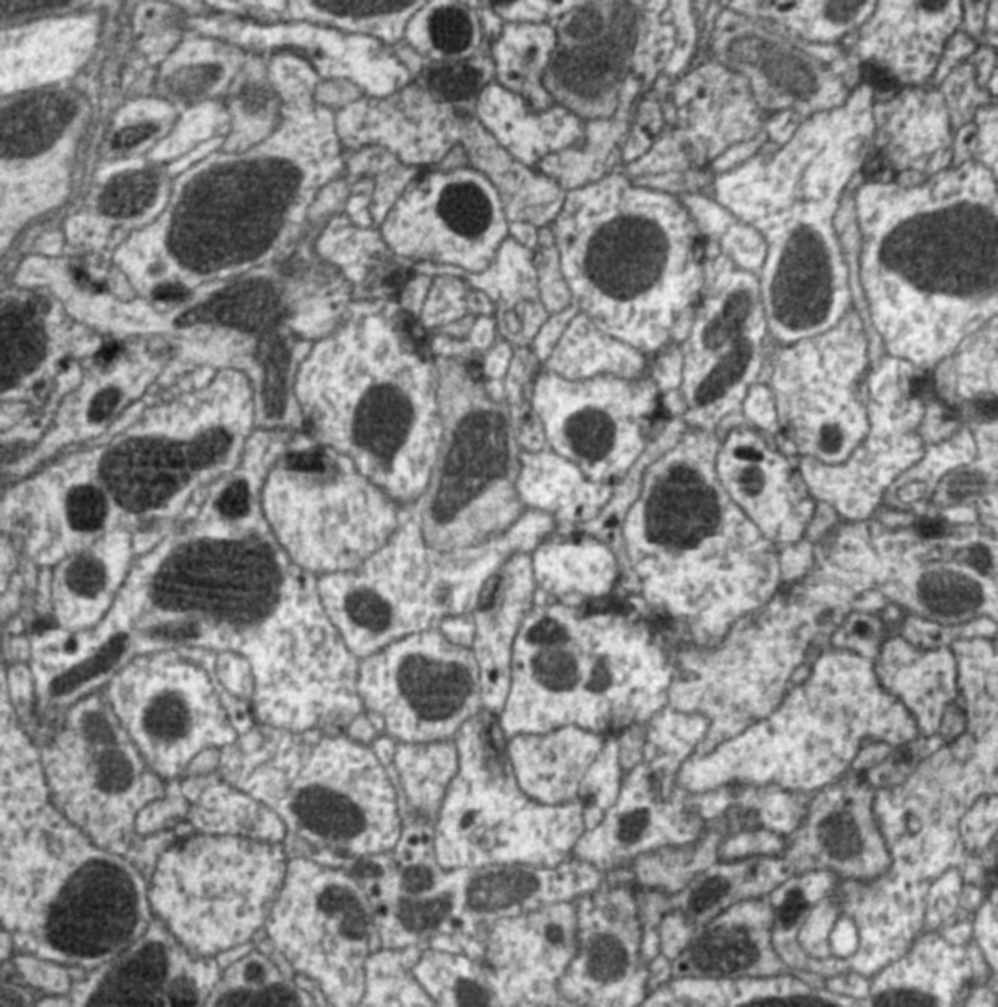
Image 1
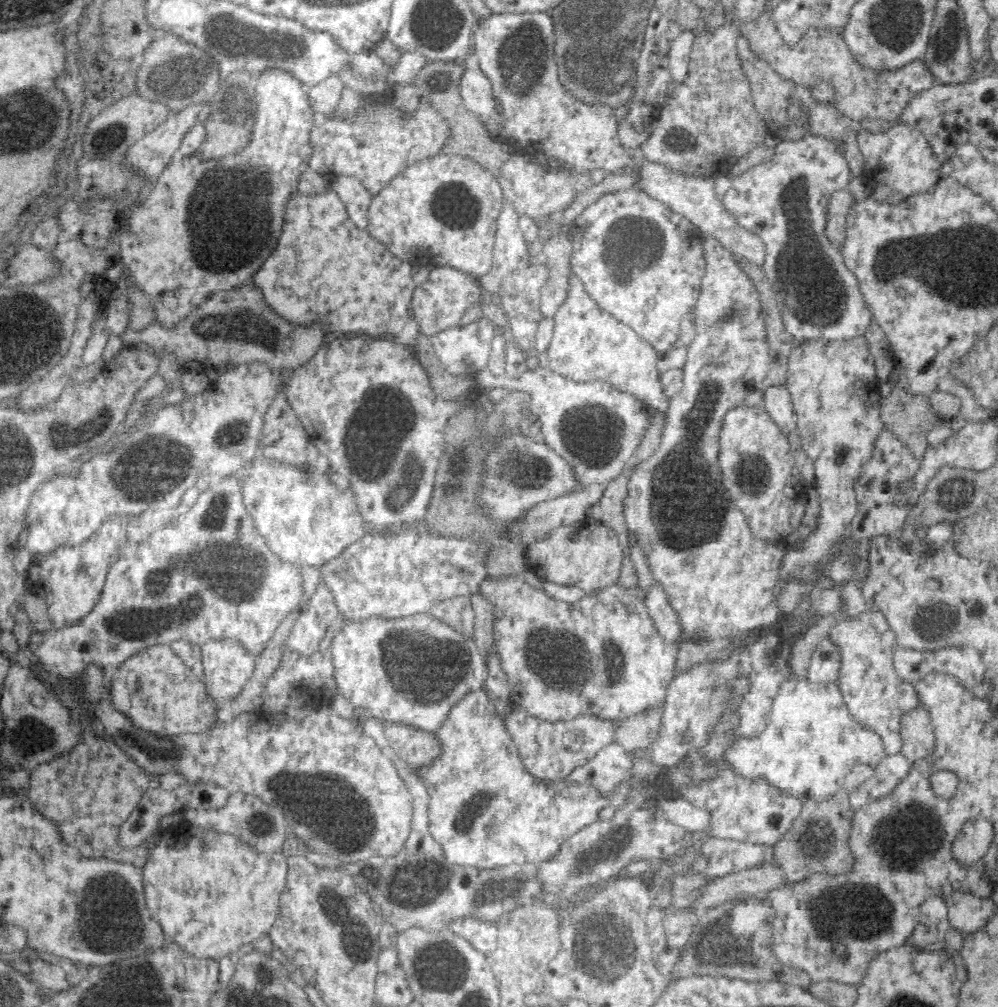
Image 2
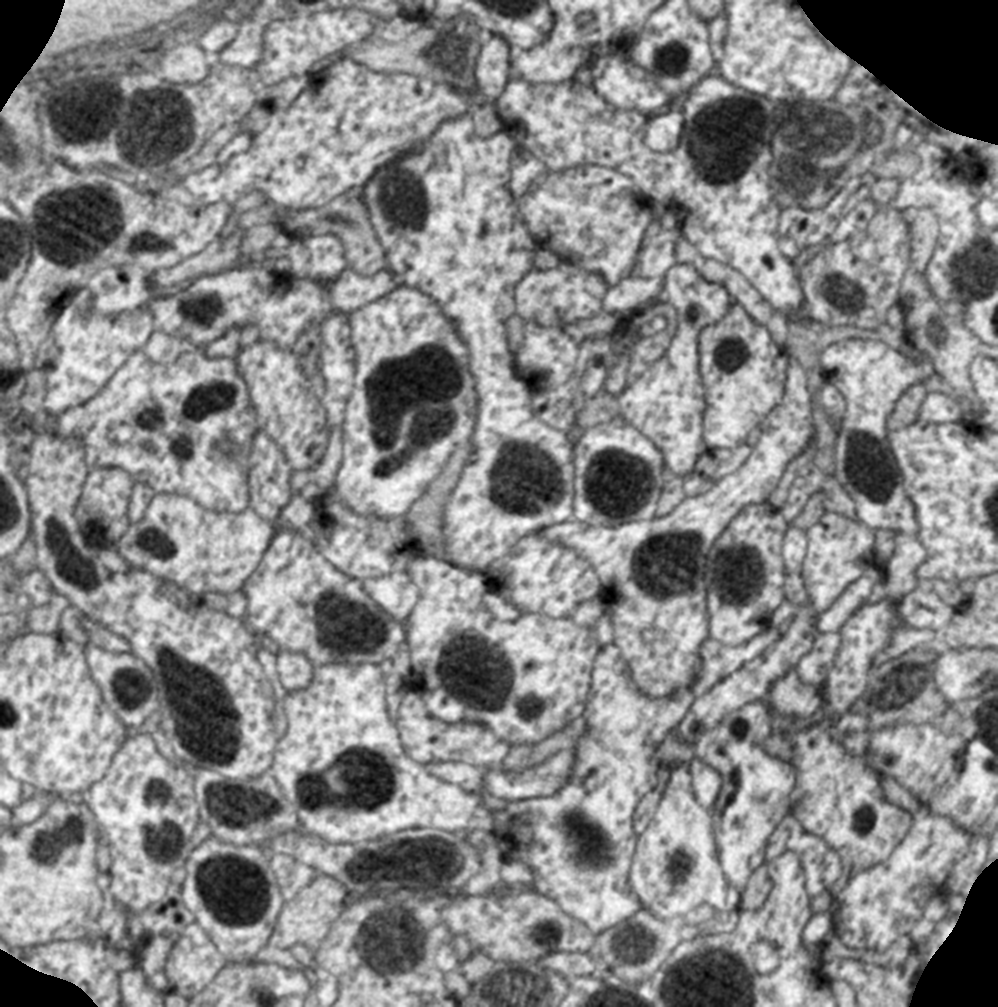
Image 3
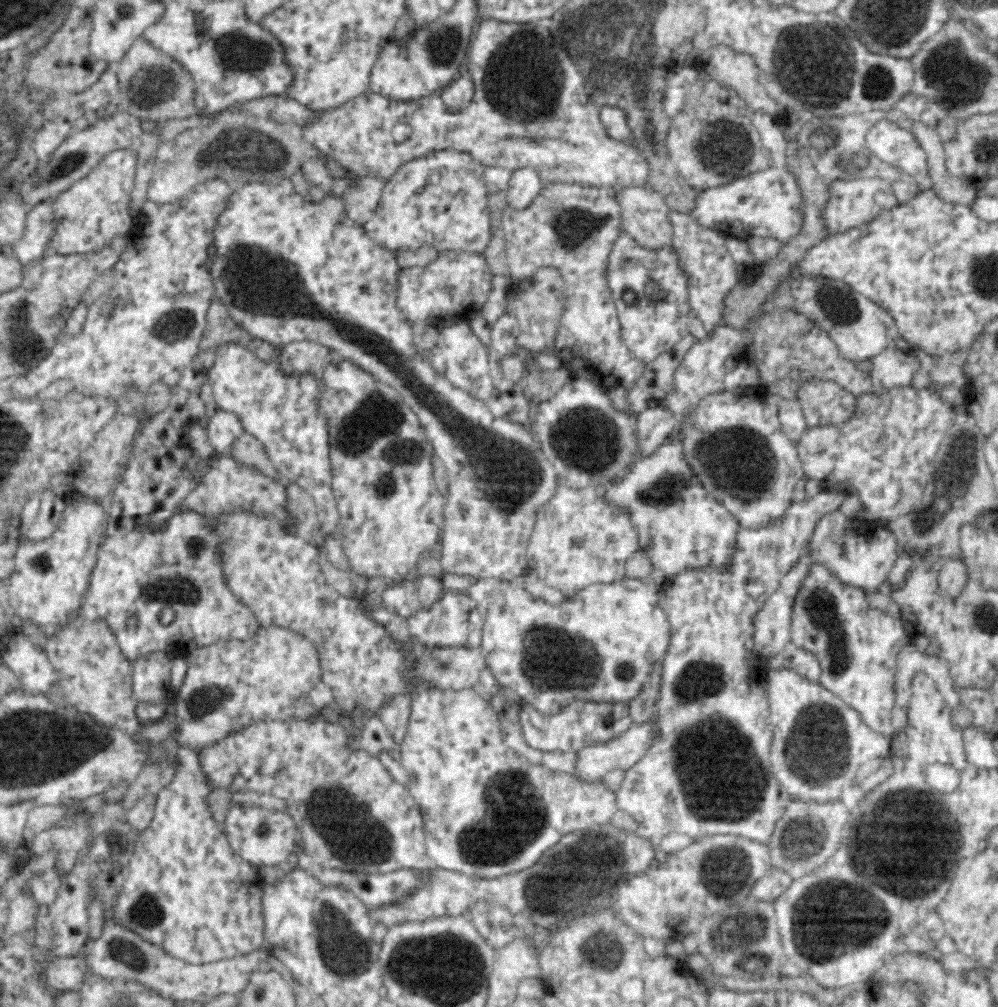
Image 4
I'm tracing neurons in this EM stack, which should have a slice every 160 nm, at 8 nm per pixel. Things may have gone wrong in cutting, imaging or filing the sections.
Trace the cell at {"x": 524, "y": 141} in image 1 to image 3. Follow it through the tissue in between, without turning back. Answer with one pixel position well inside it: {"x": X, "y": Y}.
{"x": 663, "y": 133}

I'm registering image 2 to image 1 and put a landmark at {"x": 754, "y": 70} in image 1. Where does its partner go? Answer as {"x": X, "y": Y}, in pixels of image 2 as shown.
{"x": 746, "y": 79}

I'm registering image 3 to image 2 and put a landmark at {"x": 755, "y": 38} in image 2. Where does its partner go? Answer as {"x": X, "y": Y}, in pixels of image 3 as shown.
{"x": 942, "y": 220}

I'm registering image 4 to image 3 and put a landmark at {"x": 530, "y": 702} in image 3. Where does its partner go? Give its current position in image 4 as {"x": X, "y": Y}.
{"x": 619, "y": 666}

